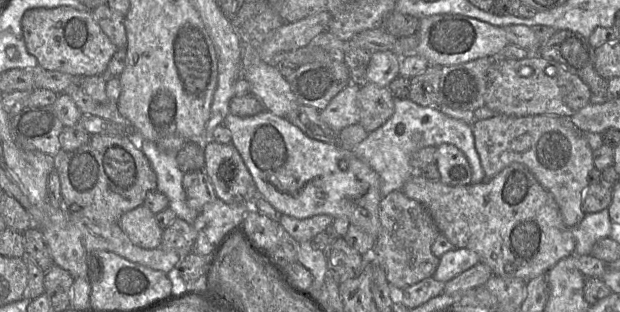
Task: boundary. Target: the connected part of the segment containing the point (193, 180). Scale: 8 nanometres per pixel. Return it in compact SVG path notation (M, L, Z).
M204 170L184 173L182 183L187 204L192 210L201 212L207 203L217 198L214 186Z

